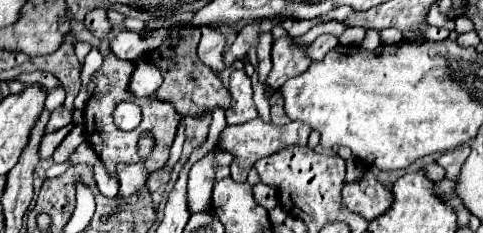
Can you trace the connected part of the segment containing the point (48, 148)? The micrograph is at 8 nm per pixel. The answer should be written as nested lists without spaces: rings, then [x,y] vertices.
[[[71,123],[69,127],[65,127],[65,129],[59,129],[59,131],[55,131],[53,135],[51,135],[51,133],[47,133],[47,137],[41,141],[39,159],[47,159],[47,157],[51,157],[51,155],[53,155],[53,151],[59,147],[59,143],[65,139],[65,135],[67,135],[71,129],[73,129],[73,123]]]

